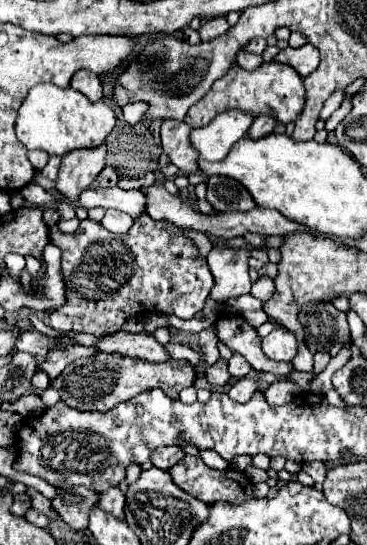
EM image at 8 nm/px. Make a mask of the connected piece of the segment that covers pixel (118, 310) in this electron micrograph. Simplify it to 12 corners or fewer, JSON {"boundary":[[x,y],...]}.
{"boundary":[[142,213],[124,235],[84,219],[62,249],[56,331],[192,319],[214,285],[194,241]]}

